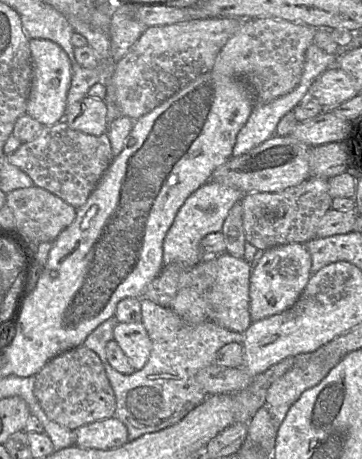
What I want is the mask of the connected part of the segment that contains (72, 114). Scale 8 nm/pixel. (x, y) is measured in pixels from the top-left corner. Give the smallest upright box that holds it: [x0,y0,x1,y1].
[63,96,109,136]

